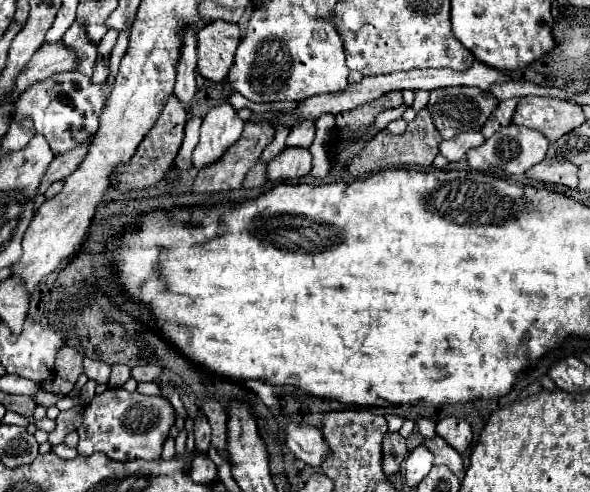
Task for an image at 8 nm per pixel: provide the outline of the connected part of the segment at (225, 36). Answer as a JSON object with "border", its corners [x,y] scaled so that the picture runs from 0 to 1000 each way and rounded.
{"border":[[[358,43],[334,71],[334,144],[354,165],[378,165],[395,132],[405,91],[405,51],[388,43]]]}

